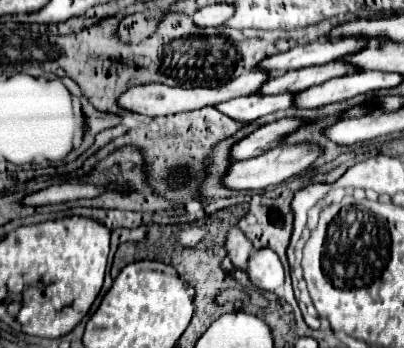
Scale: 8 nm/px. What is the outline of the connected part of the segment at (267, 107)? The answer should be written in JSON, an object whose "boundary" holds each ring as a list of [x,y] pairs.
{"boundary":[[[254,94],[254,96],[234,98],[224,104],[218,104],[216,110],[232,120],[248,124],[260,116],[266,116],[276,110],[284,110],[284,108],[292,106],[292,100],[290,100],[292,96],[294,94],[278,94],[278,96],[256,96]]]}

